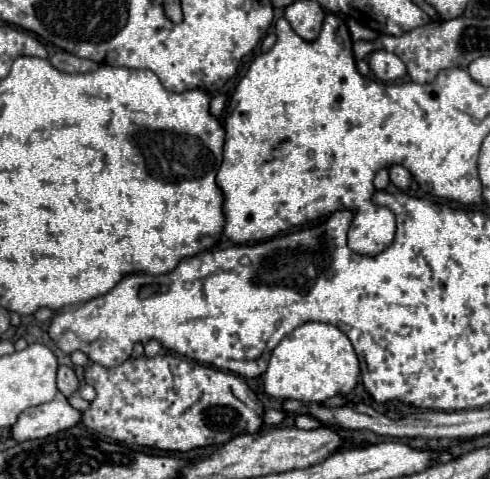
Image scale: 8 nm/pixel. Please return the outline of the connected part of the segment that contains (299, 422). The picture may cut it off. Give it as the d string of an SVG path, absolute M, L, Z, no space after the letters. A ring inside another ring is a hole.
M299 414L299 416L295 416L295 426L303 428L303 430L311 430L311 428L319 428L321 422L311 418L309 414Z

